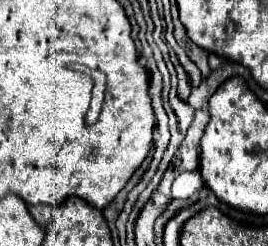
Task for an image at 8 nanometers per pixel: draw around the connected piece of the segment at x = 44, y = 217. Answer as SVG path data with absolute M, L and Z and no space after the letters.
M27 206L29 208L29 214L35 218L37 224L41 224L43 228L51 222L51 216L53 216L53 208L51 206Z

